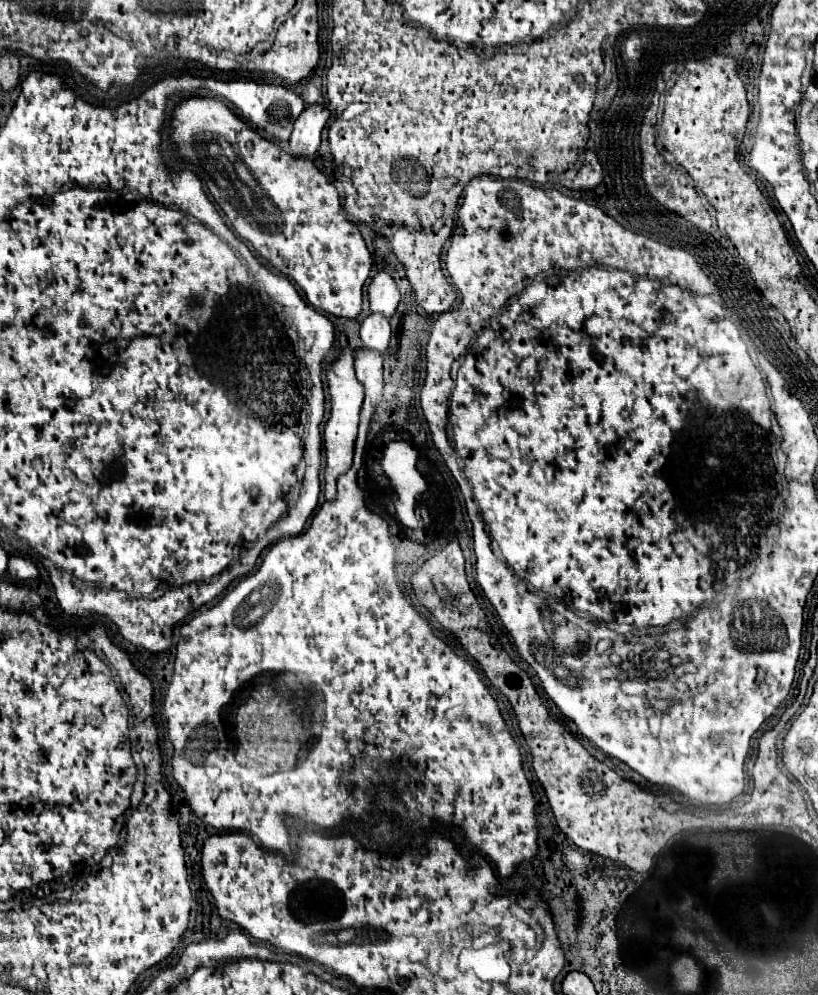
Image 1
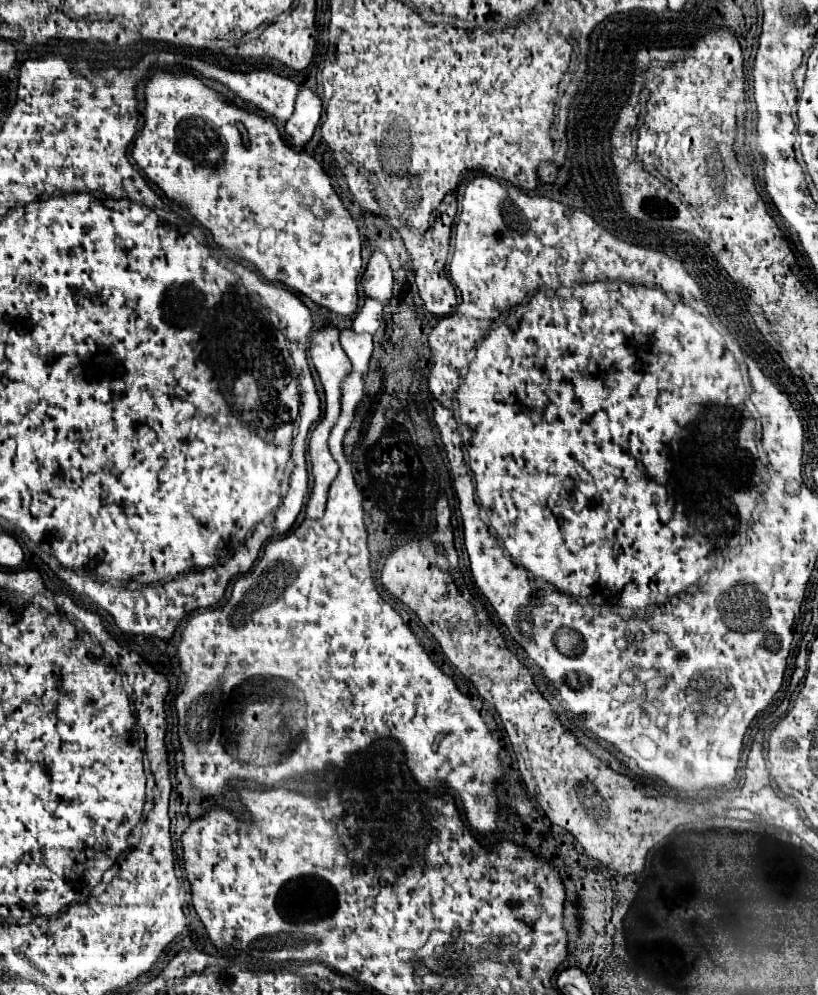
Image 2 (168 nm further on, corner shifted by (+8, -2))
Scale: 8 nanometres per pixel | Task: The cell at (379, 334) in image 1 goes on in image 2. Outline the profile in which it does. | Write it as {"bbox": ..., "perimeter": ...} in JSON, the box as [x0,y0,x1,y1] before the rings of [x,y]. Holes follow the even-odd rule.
{"bbox":[352,298,382,334],"perimeter":[[[366,298],[364,306],[358,310],[352,322],[354,332],[370,332],[376,334],[382,322],[382,304],[376,302],[376,298]]]}

